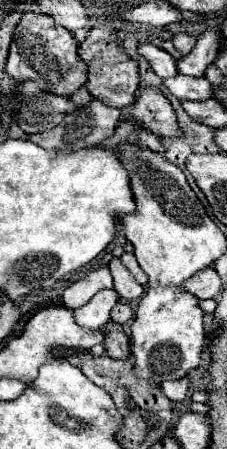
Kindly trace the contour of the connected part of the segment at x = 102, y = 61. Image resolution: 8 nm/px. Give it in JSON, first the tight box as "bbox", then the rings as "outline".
{"bbox":[80,17,140,109],"outline":[[[108,17],[108,25],[102,23],[102,25],[92,27],[86,41],[80,45],[80,57],[88,63],[88,81],[86,81],[88,91],[102,103],[124,109],[124,107],[132,105],[136,99],[140,73],[138,73],[138,63],[124,53],[122,45],[116,43],[116,37],[114,37],[116,33],[118,31],[114,27],[112,17]]]}

